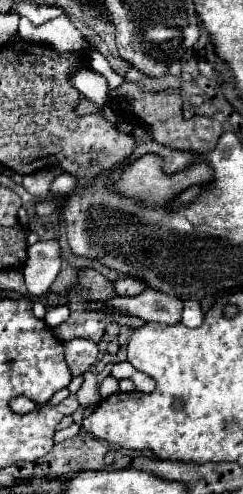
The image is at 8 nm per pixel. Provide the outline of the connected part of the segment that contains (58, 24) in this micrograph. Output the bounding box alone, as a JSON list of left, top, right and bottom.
[18,16,86,56]

